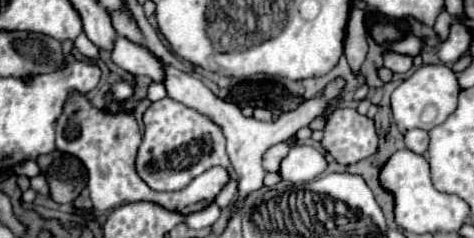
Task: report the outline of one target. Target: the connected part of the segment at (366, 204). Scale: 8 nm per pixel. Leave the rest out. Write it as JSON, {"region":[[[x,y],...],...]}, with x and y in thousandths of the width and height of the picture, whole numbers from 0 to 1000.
{"region":[[[692,727],[675,735],[671,752],[641,769],[650,803],[671,803],[688,811],[700,836],[726,845],[743,878],[759,878],[772,895],[785,929],[789,920],[810,920],[806,878],[797,870],[781,786],[768,769],[759,735],[738,735],[738,727]]]}

